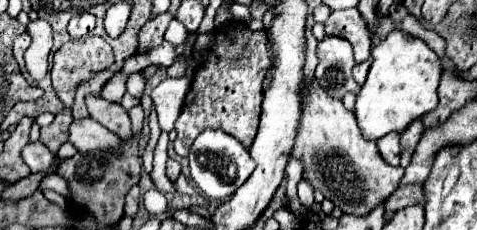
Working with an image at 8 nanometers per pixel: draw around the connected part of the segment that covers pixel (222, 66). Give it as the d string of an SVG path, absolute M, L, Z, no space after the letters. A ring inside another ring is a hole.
M227 25L223 31L219 31L215 35L215 45L209 51L207 61L195 73L193 85L185 97L183 111L175 121L175 153L179 157L187 157L191 143L205 127L223 129L225 133L239 139L245 149L249 149L259 127L263 101L261 83L269 67L271 61L267 51L267 33L253 33L239 25Z

